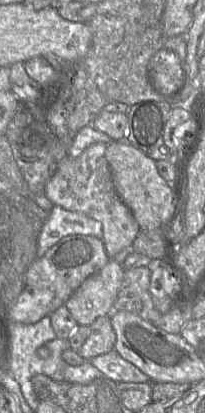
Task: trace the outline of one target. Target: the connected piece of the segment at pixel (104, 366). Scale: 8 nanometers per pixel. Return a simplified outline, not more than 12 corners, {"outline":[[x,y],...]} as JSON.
{"outline":[[116,349],[90,363],[114,382],[151,382]]}

